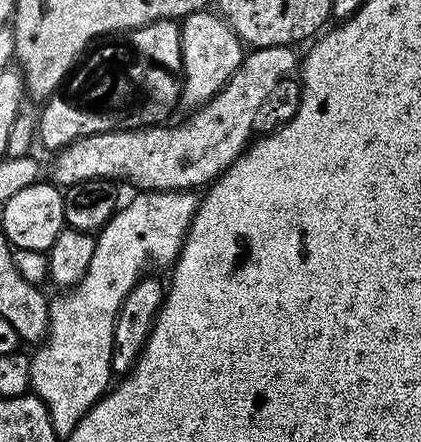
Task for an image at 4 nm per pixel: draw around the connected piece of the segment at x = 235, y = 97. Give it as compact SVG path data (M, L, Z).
M272 45L266 49L250 48L239 67L227 79L227 83L219 90L210 101L203 105L198 105L196 109L188 114L189 121L182 125L173 126L173 123L166 123L160 127L125 127L120 131L111 133L100 133L79 139L75 143L65 146L56 154L53 161L52 184L58 187L68 187L83 183L84 181L118 179L122 177L125 181L137 185L138 190L171 191L172 189L188 189L190 191L200 190L217 180L221 174L231 167L231 163L245 152L250 144L251 136L249 132L253 129L253 124L257 121L257 116L261 113L261 108L269 101L269 96L281 85L284 77L289 77L298 72L299 53L296 48L287 45Z

